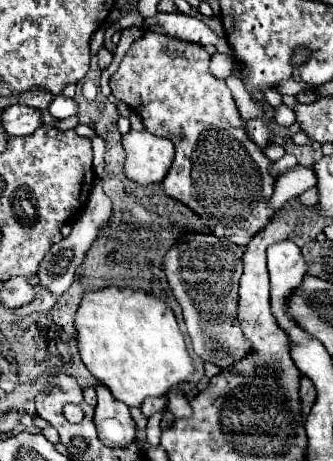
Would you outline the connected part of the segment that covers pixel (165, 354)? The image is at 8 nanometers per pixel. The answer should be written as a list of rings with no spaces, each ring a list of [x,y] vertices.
[[[106,286],[96,292],[84,292],[74,320],[76,320],[74,322],[76,342],[82,362],[94,374],[94,378],[106,384],[112,390],[112,394],[124,404],[140,406],[148,396],[164,396],[168,388],[192,380],[194,374],[192,358],[186,350],[184,336],[178,330],[172,308],[168,308],[162,300],[152,298],[144,290],[134,288],[120,290],[118,286]]]

